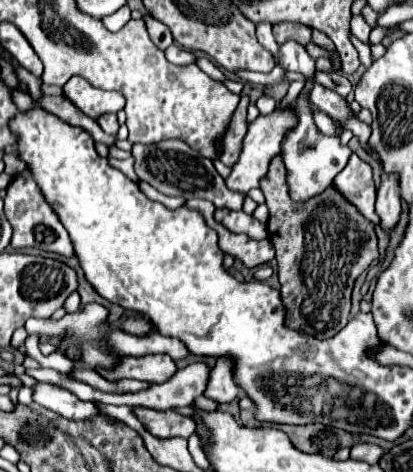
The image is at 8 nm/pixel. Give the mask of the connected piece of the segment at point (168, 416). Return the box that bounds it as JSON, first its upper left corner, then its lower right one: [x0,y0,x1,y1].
[135,408,195,438]

